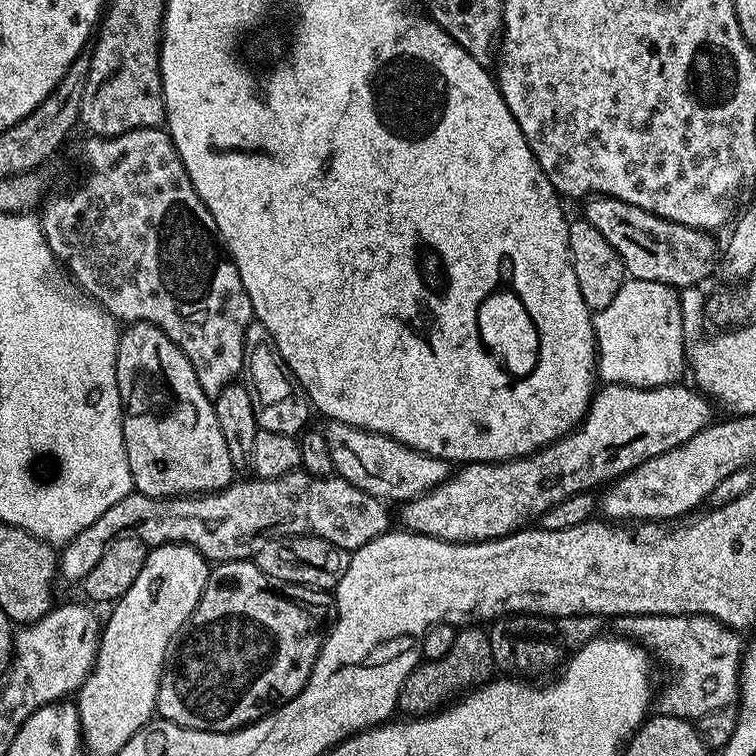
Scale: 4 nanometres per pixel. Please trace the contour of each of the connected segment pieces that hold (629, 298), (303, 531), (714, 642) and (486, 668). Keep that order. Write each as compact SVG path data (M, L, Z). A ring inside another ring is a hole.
M625 279L610 306L595 313L592 325L596 331L596 359L601 381L630 385L632 388L661 388L683 379L687 363L684 356L684 319L679 293L668 284L646 282L644 279Z
M297 470L290 474L282 474L282 478L266 478L258 480L237 479L218 492L203 494L189 494L186 496L147 496L133 490L122 502L114 502L102 518L96 519L94 526L86 526L82 534L78 534L69 544L63 545L58 556L58 572L68 580L83 582L86 574L94 570L102 554L106 554L106 546L122 535L131 533L142 543L155 546L158 544L189 544L194 546L204 559L209 562L223 562L225 560L246 560L255 557L256 552L267 542L277 540L283 536L321 536L339 548L355 550L366 546L374 538L389 531L388 512L385 501L376 496L366 494L366 490L358 490L350 482L335 474L330 476L311 476L309 472Z
M622 616L615 624L617 633L643 644L672 671L668 689L658 696L663 715L696 722L714 710L737 703L742 640L731 628L709 616Z
M480 626L461 627L454 638L454 646L450 646L444 657L424 660L408 675L400 691L399 711L412 718L439 712L465 690L479 688L480 685L488 683L493 679L495 668L487 631Z

